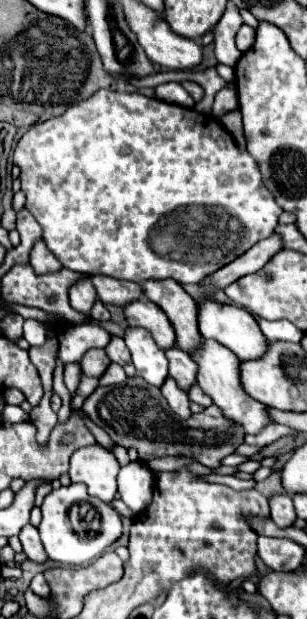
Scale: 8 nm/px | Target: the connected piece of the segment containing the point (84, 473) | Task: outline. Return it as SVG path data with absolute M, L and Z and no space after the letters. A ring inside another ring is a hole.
M93 444L93 446L79 448L73 454L69 476L71 482L85 484L89 496L99 498L105 504L111 504L111 500L117 494L119 468L121 466L117 464L115 456L107 448Z

